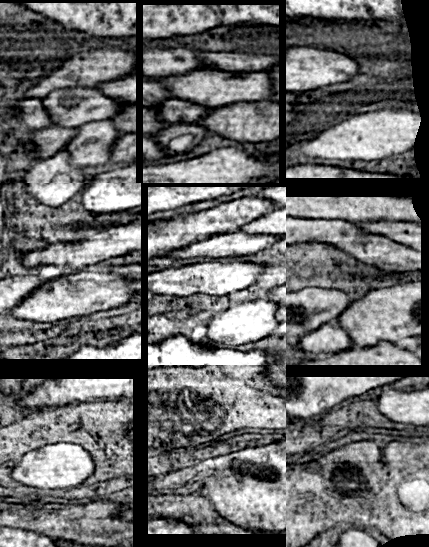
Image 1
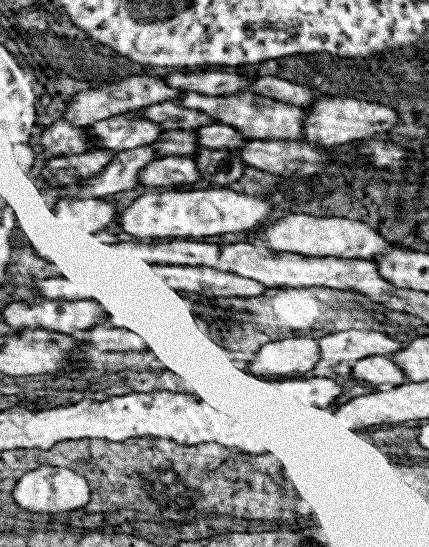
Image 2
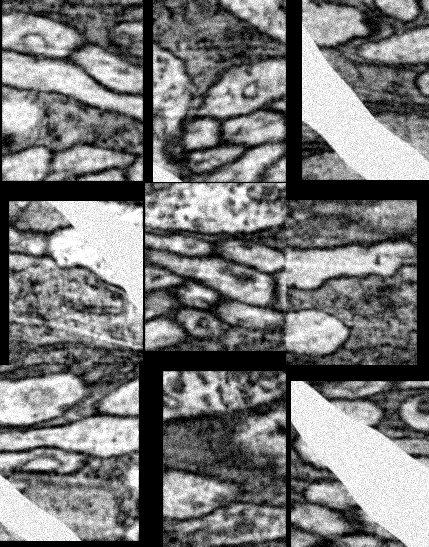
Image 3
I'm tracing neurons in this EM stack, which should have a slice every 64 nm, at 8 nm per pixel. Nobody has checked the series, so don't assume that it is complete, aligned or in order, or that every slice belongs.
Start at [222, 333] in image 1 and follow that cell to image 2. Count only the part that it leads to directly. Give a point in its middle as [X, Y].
[288, 356]

